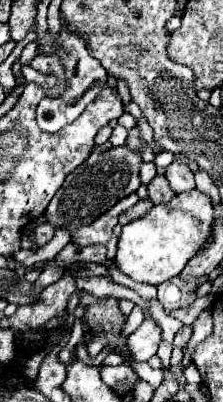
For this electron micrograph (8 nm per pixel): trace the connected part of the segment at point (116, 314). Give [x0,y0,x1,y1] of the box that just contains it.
[82,291,130,363]

